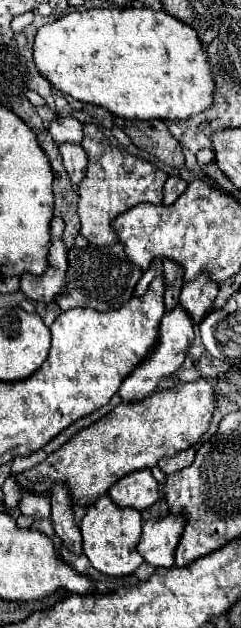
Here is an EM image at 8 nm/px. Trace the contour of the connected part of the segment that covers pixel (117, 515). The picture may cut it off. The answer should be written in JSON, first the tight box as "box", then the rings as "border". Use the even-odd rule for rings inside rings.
{"box":[80,495,144,577],"border":[[[108,495],[96,499],[96,503],[92,503],[86,509],[86,515],[80,523],[80,533],[82,533],[84,555],[90,559],[92,567],[100,573],[106,573],[112,577],[130,575],[144,563],[142,555],[136,551],[136,545],[142,533],[140,511],[132,507],[120,507]]]}

